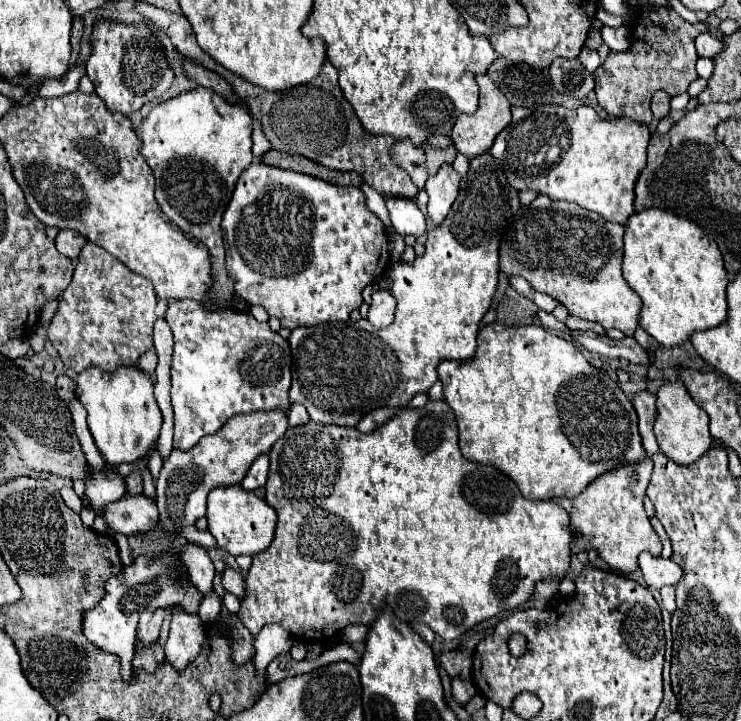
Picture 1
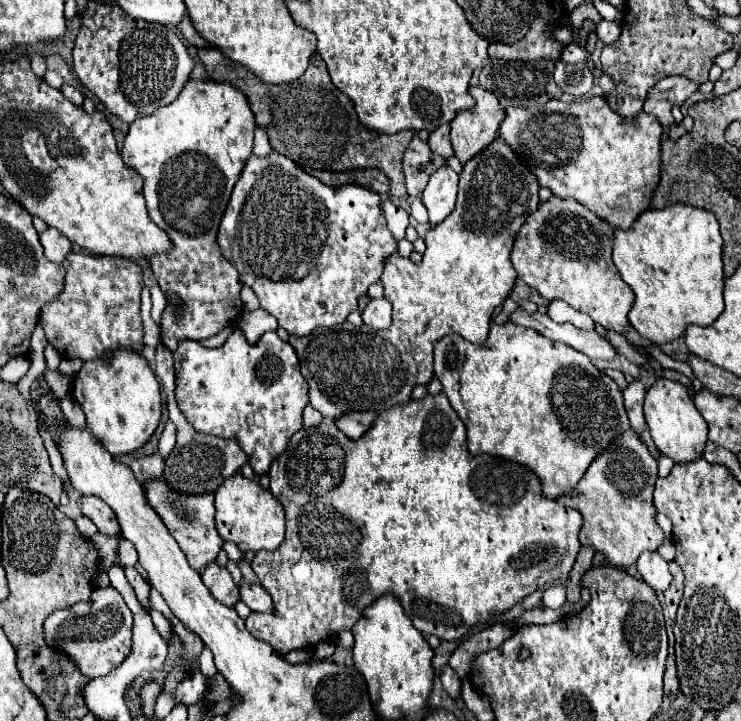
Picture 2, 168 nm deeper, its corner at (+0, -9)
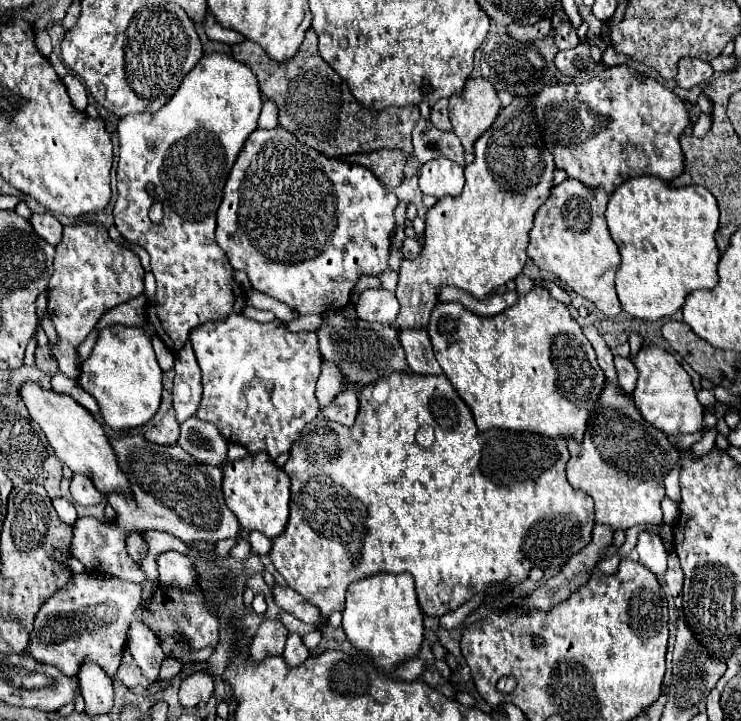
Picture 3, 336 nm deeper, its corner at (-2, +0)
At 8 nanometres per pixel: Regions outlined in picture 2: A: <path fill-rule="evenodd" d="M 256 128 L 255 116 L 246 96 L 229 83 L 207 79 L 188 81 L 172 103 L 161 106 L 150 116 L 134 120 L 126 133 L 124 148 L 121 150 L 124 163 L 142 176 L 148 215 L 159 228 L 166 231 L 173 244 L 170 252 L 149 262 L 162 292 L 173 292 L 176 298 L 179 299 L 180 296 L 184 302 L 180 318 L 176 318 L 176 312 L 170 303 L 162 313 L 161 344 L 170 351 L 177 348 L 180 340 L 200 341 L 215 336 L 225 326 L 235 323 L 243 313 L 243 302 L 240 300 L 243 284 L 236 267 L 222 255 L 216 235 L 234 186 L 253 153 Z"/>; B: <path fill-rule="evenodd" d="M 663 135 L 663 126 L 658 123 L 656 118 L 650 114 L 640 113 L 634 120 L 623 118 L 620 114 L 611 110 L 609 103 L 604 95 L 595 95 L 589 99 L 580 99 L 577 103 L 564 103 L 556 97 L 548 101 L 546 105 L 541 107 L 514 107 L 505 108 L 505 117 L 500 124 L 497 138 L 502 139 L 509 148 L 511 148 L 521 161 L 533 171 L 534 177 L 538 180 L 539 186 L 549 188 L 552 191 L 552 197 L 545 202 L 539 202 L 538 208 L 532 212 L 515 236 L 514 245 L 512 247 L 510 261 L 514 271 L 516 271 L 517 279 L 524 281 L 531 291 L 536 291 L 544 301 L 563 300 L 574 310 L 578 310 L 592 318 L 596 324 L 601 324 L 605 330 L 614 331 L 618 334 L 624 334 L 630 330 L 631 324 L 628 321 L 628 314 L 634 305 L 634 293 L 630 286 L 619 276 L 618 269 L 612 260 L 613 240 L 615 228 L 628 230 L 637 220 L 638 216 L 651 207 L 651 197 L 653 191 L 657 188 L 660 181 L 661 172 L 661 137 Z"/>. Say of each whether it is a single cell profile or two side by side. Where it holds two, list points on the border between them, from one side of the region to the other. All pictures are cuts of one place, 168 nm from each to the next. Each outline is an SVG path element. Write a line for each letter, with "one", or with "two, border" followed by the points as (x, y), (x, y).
A: one
B: two, border (552, 195), (577, 200), (614, 228)

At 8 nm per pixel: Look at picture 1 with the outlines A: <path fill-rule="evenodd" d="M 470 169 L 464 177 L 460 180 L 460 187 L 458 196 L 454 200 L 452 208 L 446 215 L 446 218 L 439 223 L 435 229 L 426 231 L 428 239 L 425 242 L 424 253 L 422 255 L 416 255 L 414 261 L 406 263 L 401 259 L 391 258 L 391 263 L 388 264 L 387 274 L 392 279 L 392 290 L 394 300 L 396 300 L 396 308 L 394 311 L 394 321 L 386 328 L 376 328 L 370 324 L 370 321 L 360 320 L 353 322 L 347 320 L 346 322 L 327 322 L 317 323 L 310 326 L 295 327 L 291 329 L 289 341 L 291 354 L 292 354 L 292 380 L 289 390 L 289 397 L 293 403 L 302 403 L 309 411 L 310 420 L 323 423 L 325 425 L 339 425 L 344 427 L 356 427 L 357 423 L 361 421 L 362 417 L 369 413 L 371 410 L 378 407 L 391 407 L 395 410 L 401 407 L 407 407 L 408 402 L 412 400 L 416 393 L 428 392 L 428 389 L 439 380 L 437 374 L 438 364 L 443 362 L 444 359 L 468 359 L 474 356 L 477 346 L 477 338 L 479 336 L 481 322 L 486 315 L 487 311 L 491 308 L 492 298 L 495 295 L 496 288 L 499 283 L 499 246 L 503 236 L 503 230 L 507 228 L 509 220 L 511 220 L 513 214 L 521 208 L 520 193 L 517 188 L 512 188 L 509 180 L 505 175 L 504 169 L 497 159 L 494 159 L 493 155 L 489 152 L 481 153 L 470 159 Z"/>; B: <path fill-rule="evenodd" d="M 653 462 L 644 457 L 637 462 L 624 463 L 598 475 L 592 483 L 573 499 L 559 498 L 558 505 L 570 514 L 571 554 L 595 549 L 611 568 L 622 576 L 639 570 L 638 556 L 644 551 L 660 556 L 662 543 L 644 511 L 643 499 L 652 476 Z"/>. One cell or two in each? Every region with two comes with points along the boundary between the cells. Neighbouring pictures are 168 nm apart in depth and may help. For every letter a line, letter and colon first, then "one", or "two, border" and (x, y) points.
A: one
B: one

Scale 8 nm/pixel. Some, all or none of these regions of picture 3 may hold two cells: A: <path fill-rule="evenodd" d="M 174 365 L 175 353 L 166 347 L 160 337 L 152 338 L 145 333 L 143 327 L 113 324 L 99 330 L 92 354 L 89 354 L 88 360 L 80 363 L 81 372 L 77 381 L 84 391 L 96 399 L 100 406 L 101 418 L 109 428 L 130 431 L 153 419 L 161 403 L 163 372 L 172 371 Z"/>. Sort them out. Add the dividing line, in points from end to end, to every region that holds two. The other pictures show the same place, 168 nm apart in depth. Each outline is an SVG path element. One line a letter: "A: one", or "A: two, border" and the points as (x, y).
A: two, border (153, 338), (150, 342), (156, 360), (163, 371)

